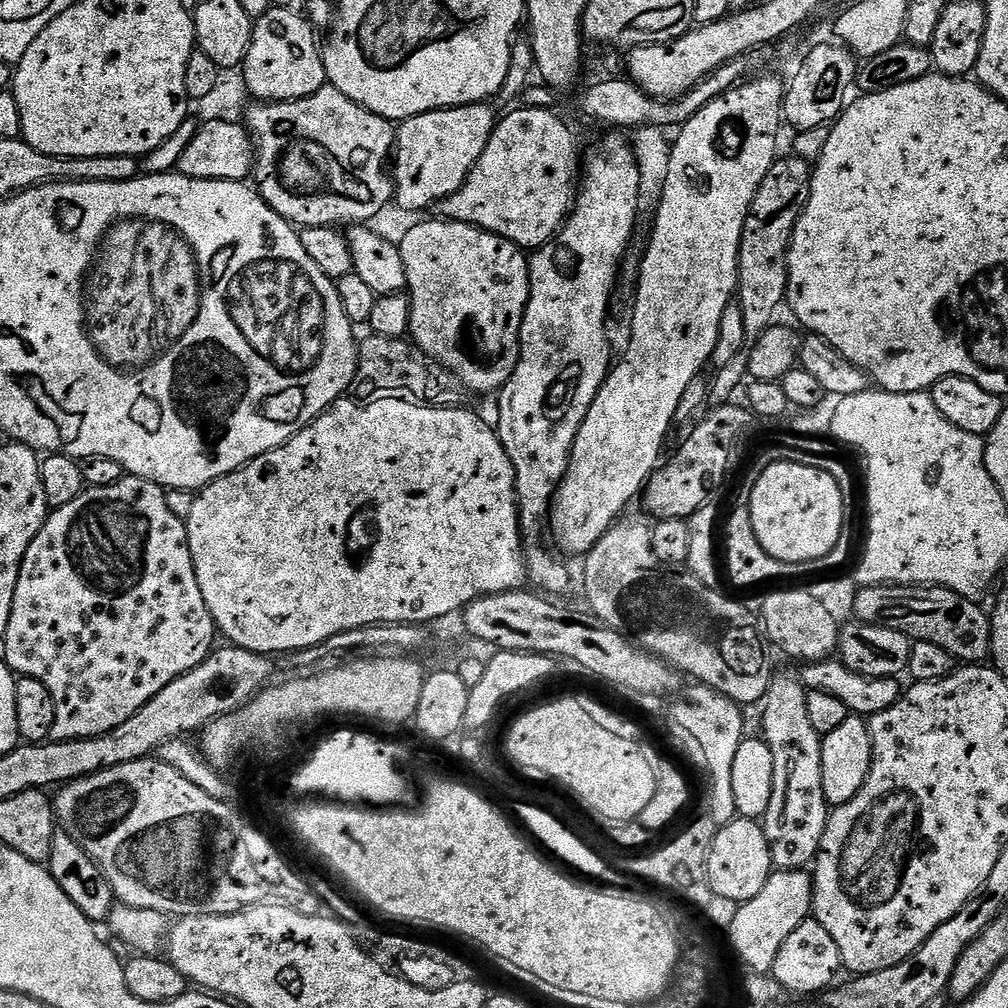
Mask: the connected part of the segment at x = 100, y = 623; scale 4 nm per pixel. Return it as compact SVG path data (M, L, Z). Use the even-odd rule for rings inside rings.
M125 475L124 479L114 482L114 486L88 488L78 498L74 498L70 506L49 511L48 521L42 526L34 542L30 542L26 558L22 558L18 586L14 590L14 606L10 610L10 626L6 626L6 634L2 638L2 658L17 677L29 676L42 682L42 686L50 690L50 698L54 698L54 730L51 739L81 740L106 734L114 730L114 726L122 726L126 718L134 718L134 714L138 714L138 710L142 710L142 706L146 706L146 702L150 702L154 694L162 694L162 690L166 690L166 686L170 686L174 678L194 670L194 666L204 661L214 650L217 643L215 640L218 640L218 629L206 606L206 598L202 598L198 574L194 574L187 523L176 516L174 510L170 510L165 489L149 480Z

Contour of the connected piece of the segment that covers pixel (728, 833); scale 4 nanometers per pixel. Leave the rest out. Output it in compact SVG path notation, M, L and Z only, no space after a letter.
M737 818L729 824L719 825L709 862L709 884L716 898L732 899L738 905L745 904L773 874L770 858L770 842L764 833L763 823Z

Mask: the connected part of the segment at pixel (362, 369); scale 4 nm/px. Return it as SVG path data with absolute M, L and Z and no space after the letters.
M368 334L358 344L356 379L351 391L361 402L398 398L411 404L426 404L433 408L447 408L461 403L457 381L439 364L430 363L427 356L407 339L391 340L385 336Z

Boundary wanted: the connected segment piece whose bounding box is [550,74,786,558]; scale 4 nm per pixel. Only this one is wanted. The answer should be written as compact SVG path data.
M764 74L751 82L741 83L740 88L732 88L721 96L713 98L709 104L704 104L684 124L680 133L675 133L674 143L671 145L668 167L664 173L664 189L661 192L659 203L654 209L656 221L652 224L652 237L648 240L648 249L642 252L640 261L640 275L636 284L636 292L632 308L632 337L628 340L628 349L624 357L613 363L608 377L604 379L604 385L598 390L586 418L576 435L576 441L572 447L572 457L568 463L568 469L557 486L556 494L551 499L550 528L552 524L552 536L561 553L569 552L577 558L583 557L596 543L605 536L613 524L621 519L624 507L632 499L643 493L644 485L648 483L648 477L656 471L661 463L660 451L664 448L664 435L674 428L675 411L678 410L678 402L686 391L686 386L696 375L703 373L709 367L714 346L718 342L718 326L722 322L722 310L733 303L737 295L736 275L738 274L738 262L740 261L740 243L742 242L742 230L746 222L746 214L754 202L754 194L758 194L758 186L762 186L762 178L770 171L778 159L776 153L776 139L780 136L780 124L782 128L782 113L784 110L784 94L786 91L785 81L779 80L776 74Z

